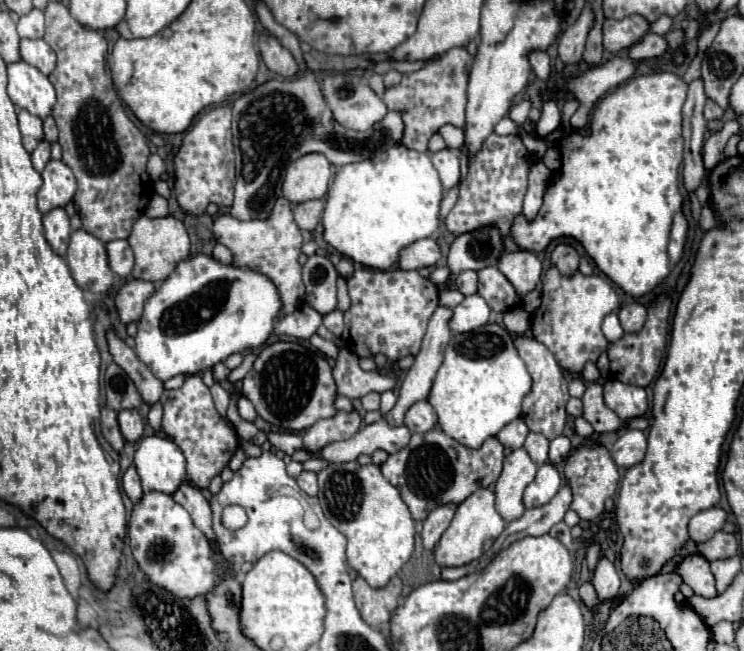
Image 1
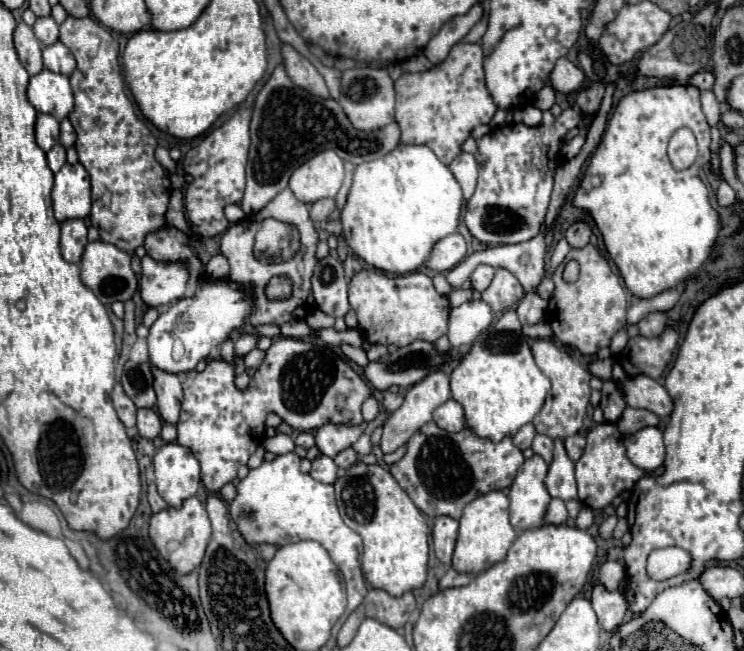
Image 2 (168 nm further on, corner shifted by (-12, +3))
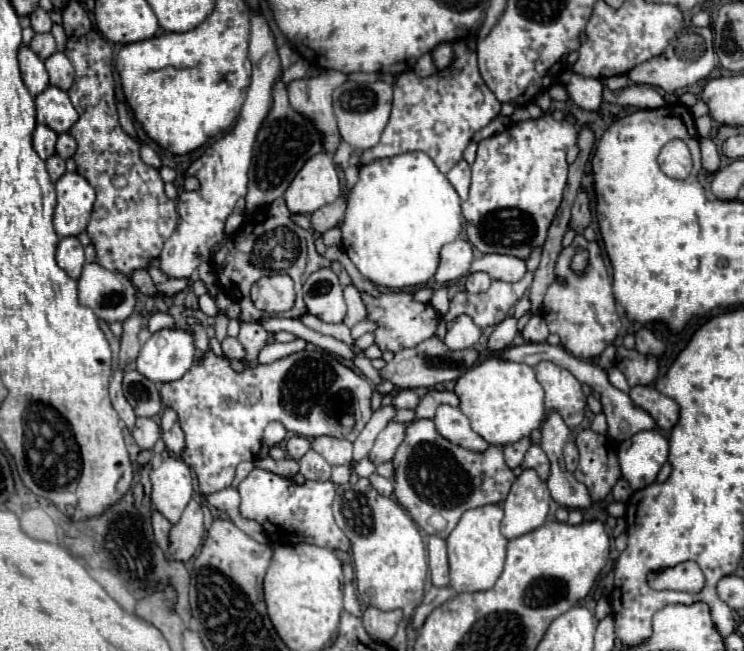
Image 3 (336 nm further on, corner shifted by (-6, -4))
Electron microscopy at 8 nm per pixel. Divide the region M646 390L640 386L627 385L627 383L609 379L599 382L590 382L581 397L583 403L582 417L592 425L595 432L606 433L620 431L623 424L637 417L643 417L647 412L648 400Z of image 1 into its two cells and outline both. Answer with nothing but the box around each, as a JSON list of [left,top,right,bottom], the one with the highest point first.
[[602,379,649,424],[581,381,623,433]]

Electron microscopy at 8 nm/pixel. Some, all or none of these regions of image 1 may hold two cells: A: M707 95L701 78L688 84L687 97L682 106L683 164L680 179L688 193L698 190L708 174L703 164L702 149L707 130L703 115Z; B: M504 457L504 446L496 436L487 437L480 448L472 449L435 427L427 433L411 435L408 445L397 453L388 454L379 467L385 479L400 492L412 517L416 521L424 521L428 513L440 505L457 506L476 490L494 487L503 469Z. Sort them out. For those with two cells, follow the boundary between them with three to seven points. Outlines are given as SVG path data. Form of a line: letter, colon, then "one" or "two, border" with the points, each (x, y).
A: one
B: one

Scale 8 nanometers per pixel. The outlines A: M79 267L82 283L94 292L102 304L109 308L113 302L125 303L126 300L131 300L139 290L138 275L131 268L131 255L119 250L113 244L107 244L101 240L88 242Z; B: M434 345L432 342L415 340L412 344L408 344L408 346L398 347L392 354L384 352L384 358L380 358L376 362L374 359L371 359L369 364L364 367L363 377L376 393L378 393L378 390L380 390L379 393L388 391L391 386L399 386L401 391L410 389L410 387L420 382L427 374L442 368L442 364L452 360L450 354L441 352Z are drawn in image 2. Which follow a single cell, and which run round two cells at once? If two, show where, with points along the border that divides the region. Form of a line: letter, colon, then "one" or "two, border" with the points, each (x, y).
A: one
B: one

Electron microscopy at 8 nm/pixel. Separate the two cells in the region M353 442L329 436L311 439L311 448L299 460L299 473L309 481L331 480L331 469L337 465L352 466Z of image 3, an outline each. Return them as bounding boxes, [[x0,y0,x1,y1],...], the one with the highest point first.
[[311,436,353,466],[299,448,333,482]]

